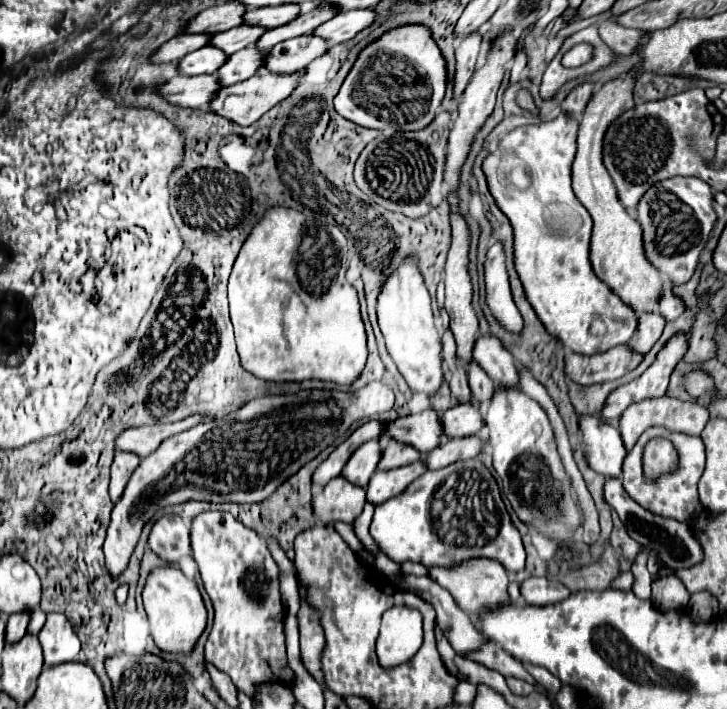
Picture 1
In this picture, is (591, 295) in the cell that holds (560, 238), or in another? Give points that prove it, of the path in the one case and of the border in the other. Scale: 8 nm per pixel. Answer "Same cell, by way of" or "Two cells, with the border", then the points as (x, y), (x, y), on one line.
Same cell, by way of (582, 265)

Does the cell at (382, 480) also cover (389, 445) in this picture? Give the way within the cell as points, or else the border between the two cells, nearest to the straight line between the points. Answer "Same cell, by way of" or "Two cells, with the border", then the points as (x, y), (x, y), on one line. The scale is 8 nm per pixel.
Two cells, with the border (377, 470), (391, 470), (404, 467), (405, 465), (412, 465), (420, 459), (420, 456), (423, 455)

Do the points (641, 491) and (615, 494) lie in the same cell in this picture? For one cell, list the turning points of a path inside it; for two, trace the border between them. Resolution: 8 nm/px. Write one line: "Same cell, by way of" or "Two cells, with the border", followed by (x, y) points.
Two cells, with the border (620, 478), (629, 497), (639, 505), (642, 505), (643, 509), (646, 509), (649, 513), (673, 518), (689, 525)

